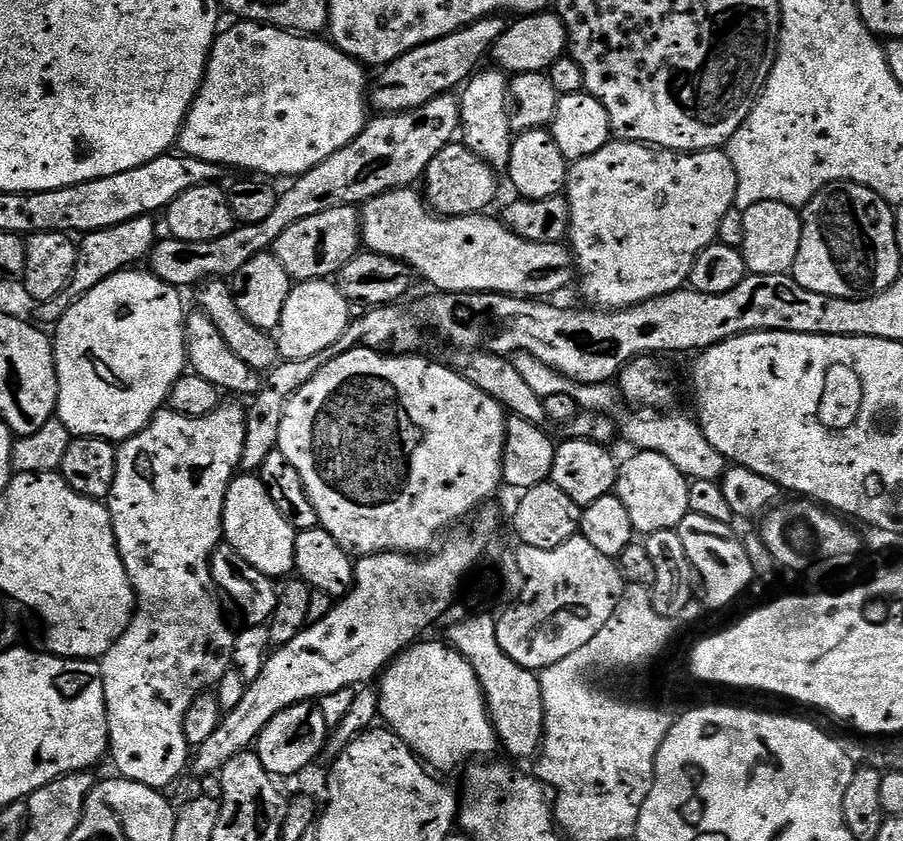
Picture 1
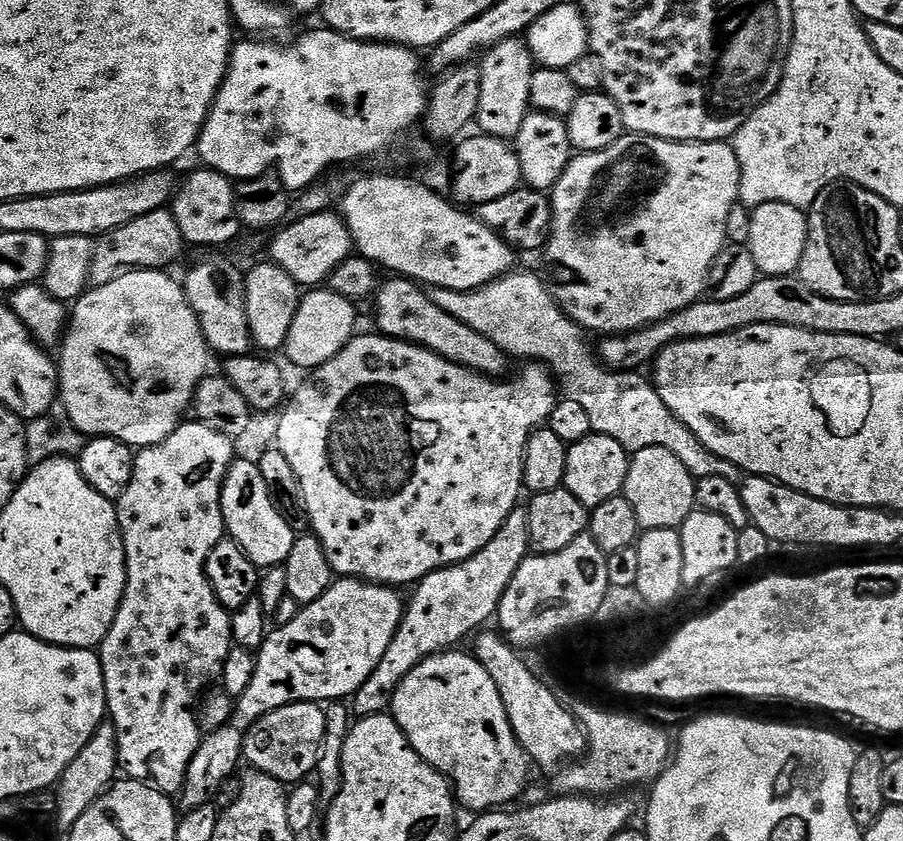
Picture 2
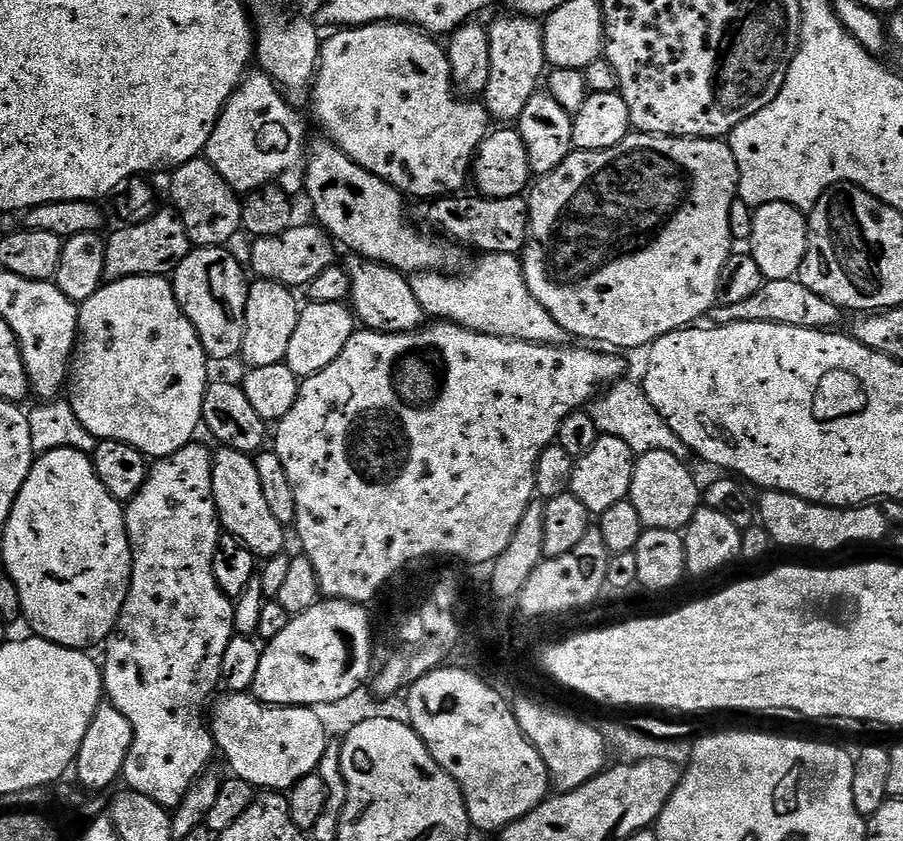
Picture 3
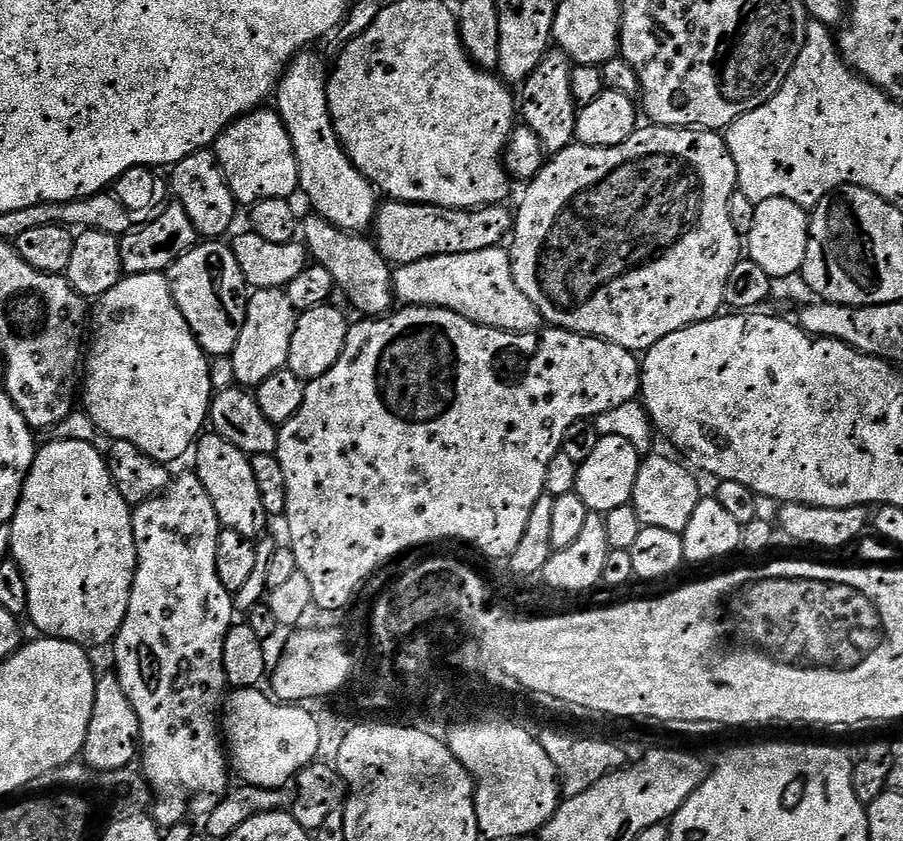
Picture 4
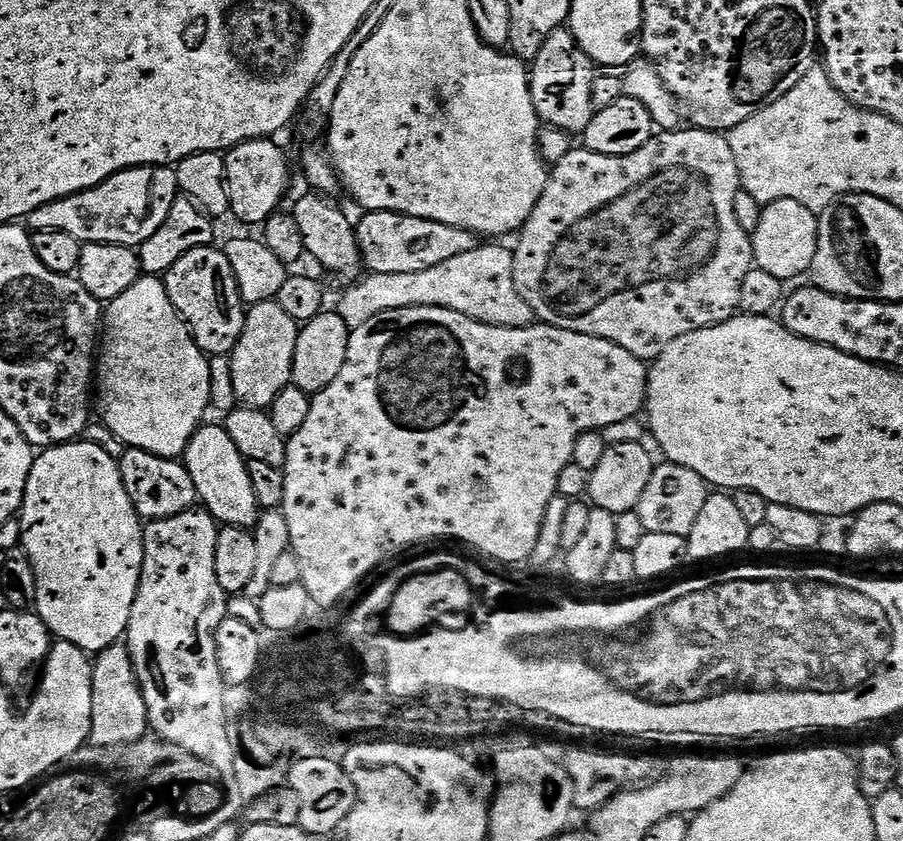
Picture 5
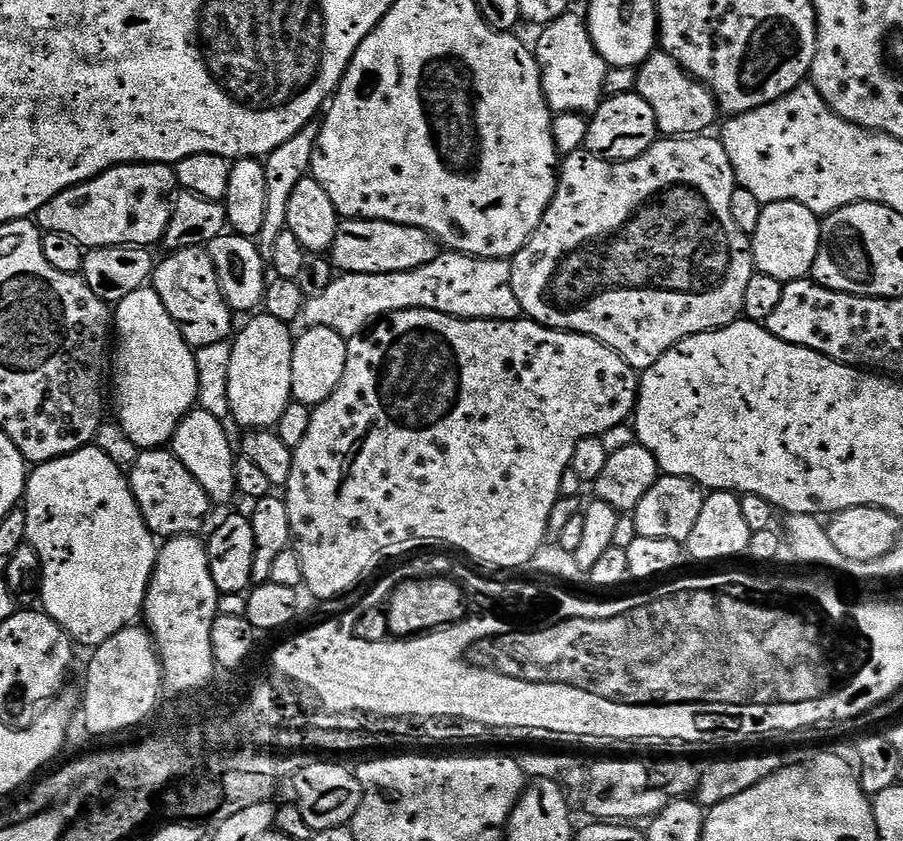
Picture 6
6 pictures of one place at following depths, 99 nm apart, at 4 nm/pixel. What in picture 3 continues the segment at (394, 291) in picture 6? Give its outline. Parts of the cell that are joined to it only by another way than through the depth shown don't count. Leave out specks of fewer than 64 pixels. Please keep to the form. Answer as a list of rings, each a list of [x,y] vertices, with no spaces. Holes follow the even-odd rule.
[[[493,252],[480,258],[480,261],[469,270],[465,276],[461,274],[445,274],[442,272],[417,272],[411,277],[414,298],[418,300],[418,306],[429,317],[440,322],[461,324],[471,332],[481,332],[487,336],[497,336],[507,340],[521,340],[531,344],[555,344],[565,339],[566,333],[549,312],[545,312],[543,306],[536,301],[534,294],[530,294],[530,286],[526,286],[524,277],[524,265],[521,257],[516,254],[502,254]]]

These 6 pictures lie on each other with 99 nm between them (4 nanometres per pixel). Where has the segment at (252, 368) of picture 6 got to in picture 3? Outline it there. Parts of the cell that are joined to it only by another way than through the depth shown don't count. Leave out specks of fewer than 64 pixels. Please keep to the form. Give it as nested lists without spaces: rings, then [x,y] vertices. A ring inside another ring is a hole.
[[[256,278],[249,283],[242,349],[242,360],[245,360],[248,368],[274,366],[284,360],[290,338],[294,334],[294,326],[298,326],[302,311],[301,305],[296,305],[296,296],[293,289],[273,280]]]

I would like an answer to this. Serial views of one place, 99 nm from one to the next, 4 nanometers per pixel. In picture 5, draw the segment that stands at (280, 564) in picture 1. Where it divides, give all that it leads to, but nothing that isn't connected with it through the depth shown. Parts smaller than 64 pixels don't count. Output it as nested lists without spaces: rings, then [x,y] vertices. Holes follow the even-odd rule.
[[[205,423],[193,434],[182,463],[188,467],[190,478],[194,478],[199,503],[217,522],[229,528],[255,528],[262,509],[254,498],[248,461],[219,423]]]

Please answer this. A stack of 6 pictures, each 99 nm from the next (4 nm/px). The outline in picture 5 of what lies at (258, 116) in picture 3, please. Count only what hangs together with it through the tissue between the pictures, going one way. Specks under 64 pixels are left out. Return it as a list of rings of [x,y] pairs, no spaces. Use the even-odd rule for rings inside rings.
[[[272,138],[246,140],[228,149],[224,156],[224,181],[231,215],[244,224],[263,226],[281,207],[280,199],[288,188],[288,160]]]

